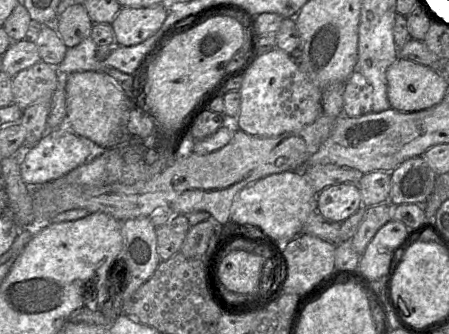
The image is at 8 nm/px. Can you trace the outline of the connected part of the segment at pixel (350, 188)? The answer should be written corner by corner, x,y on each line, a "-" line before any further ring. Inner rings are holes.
335,183
322,189
316,196
316,211
336,222
343,222
361,206
362,197
356,183

